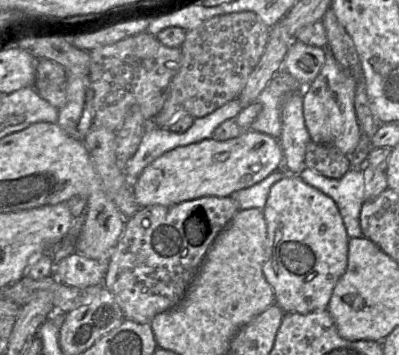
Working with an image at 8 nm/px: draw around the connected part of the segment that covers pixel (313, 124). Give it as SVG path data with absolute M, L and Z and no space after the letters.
M327 53L325 64L304 95L304 119L312 141L337 147L344 154L351 154L361 136L355 111L356 81L347 75L334 55Z

